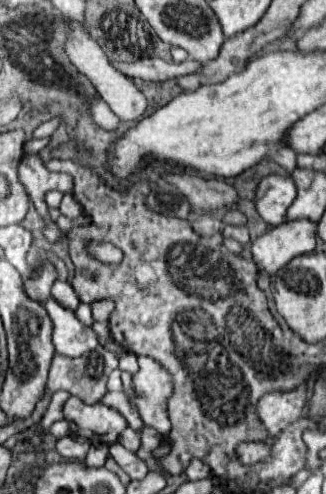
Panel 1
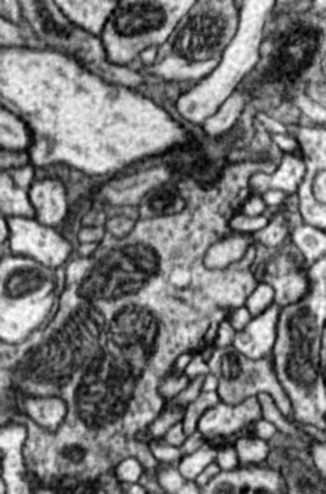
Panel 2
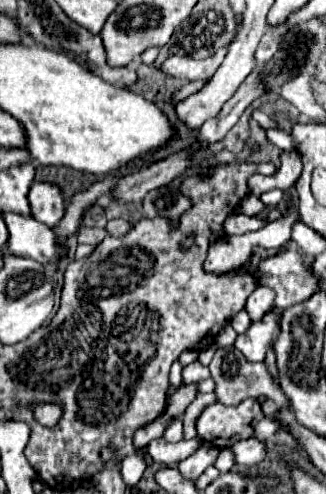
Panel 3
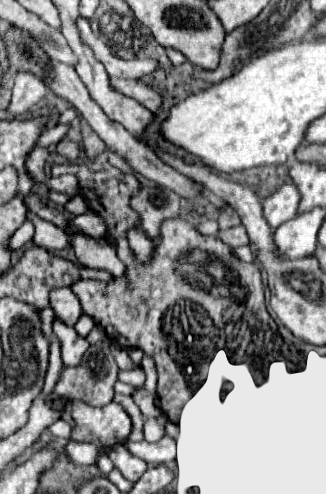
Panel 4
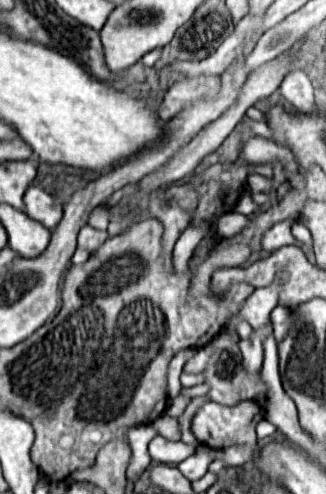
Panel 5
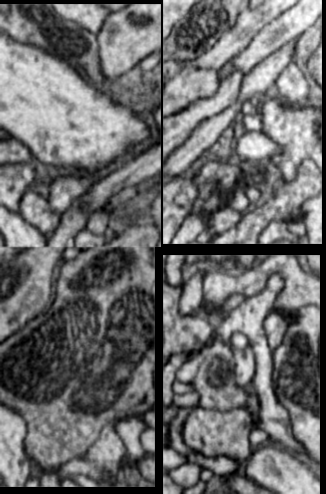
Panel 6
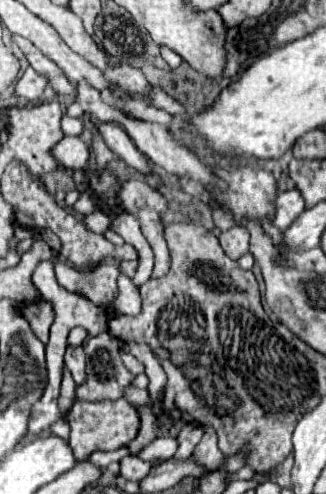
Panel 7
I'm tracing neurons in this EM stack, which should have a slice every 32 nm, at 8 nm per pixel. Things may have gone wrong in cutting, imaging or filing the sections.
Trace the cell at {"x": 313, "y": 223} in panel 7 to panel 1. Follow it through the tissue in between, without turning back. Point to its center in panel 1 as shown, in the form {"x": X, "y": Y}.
{"x": 293, "y": 239}

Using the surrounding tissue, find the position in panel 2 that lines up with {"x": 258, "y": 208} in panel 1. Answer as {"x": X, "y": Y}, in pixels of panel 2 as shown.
{"x": 67, "y": 208}

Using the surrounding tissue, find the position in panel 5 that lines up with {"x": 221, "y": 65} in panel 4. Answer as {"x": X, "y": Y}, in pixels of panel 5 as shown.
{"x": 104, "y": 65}

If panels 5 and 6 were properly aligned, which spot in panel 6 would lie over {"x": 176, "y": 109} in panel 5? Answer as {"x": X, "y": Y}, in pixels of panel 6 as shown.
{"x": 172, "y": 105}

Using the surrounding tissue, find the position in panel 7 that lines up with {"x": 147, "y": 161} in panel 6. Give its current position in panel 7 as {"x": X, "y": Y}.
{"x": 176, "y": 157}

